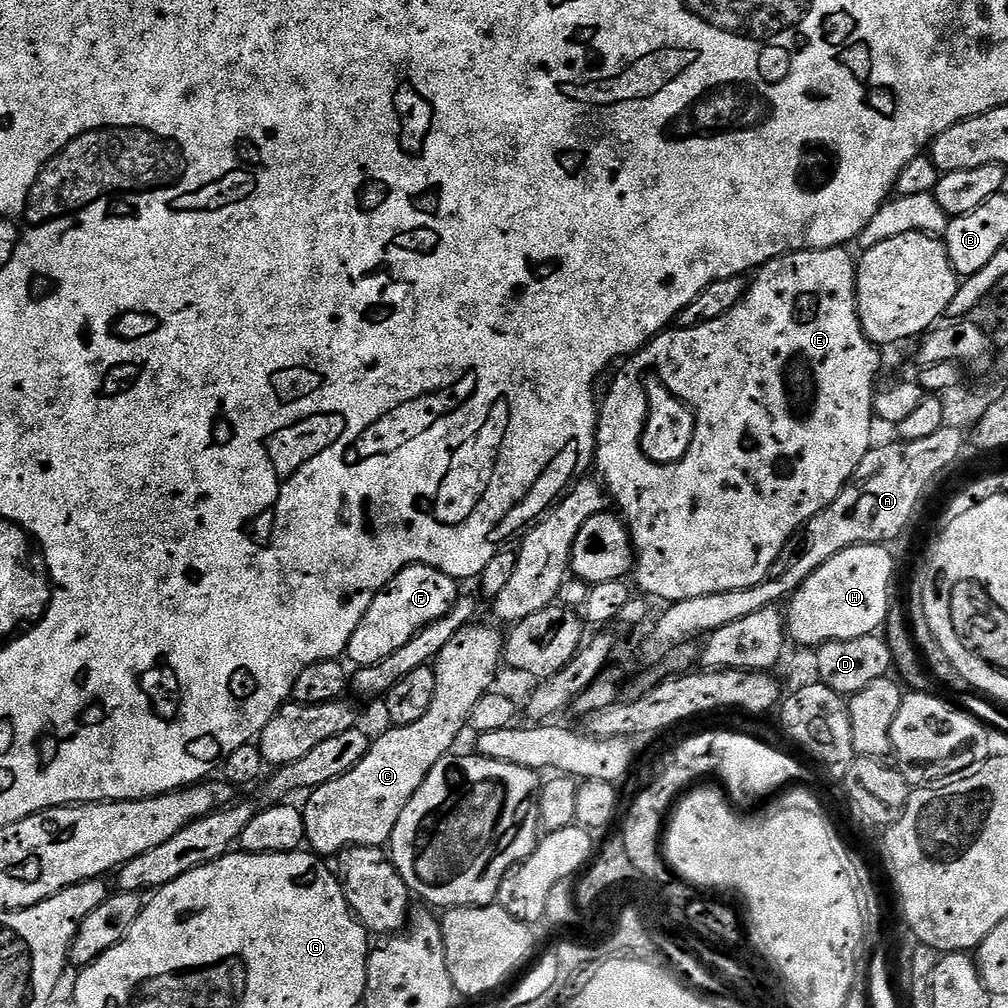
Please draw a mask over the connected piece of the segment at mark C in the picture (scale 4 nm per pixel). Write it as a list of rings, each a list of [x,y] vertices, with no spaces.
[[[473,622],[458,630],[458,634],[442,646],[442,654],[434,661],[434,702],[430,702],[430,710],[426,710],[418,722],[401,728],[389,727],[389,732],[371,741],[368,752],[354,770],[342,774],[342,778],[334,782],[311,789],[309,796],[312,797],[302,808],[306,844],[311,851],[329,858],[346,848],[378,848],[391,841],[394,826],[398,826],[398,818],[402,810],[406,810],[406,802],[414,798],[418,786],[422,786],[436,763],[455,749],[452,747],[460,731],[469,727],[474,706],[492,691],[492,684],[505,663],[505,633],[500,633],[499,627],[487,628],[480,623]]]

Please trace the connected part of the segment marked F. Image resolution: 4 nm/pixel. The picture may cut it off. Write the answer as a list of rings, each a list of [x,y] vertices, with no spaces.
[[[412,564],[408,568],[403,568],[389,582],[387,588],[374,598],[370,610],[366,612],[362,622],[358,624],[358,630],[354,632],[354,638],[348,643],[347,659],[352,659],[353,665],[362,668],[368,668],[372,664],[381,664],[383,660],[390,658],[390,654],[402,650],[424,628],[450,614],[458,599],[456,588],[458,588],[457,581],[453,580],[451,576],[442,574],[437,568],[431,568],[425,564]]]

